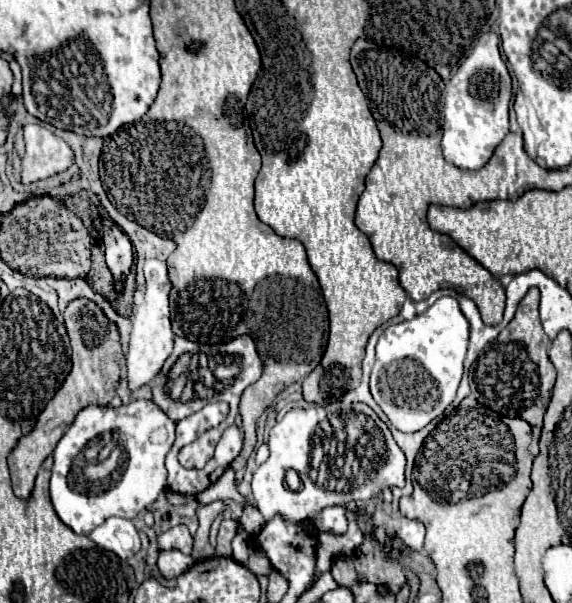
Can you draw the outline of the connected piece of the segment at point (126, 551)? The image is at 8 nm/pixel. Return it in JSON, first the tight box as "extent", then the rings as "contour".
{"extent":[88,518,140,558],"contour":[[[108,518],[104,524],[88,534],[100,548],[118,554],[120,558],[130,558],[140,550],[140,536],[136,526],[126,518]]]}

